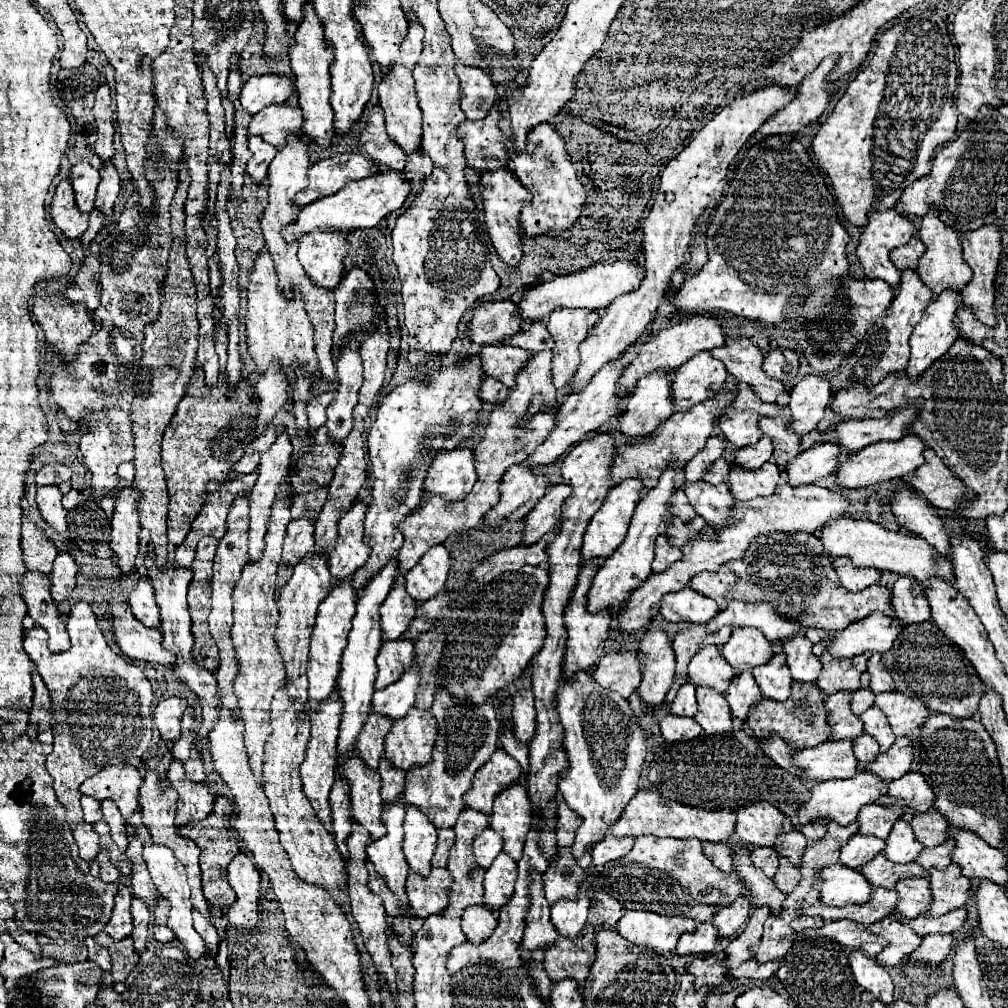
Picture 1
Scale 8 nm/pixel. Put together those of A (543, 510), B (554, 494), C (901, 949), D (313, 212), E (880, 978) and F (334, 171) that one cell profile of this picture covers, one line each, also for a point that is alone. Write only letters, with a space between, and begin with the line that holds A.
A B
C
D
E
F

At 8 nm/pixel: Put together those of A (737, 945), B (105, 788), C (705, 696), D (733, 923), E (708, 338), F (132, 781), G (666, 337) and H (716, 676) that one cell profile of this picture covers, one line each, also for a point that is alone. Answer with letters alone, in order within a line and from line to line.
A
B F
C
D
E G
H

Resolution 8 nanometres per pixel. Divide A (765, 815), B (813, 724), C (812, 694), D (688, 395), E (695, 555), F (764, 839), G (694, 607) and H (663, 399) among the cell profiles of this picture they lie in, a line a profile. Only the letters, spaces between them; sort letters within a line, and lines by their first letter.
A F
B C
D
E
G
H

